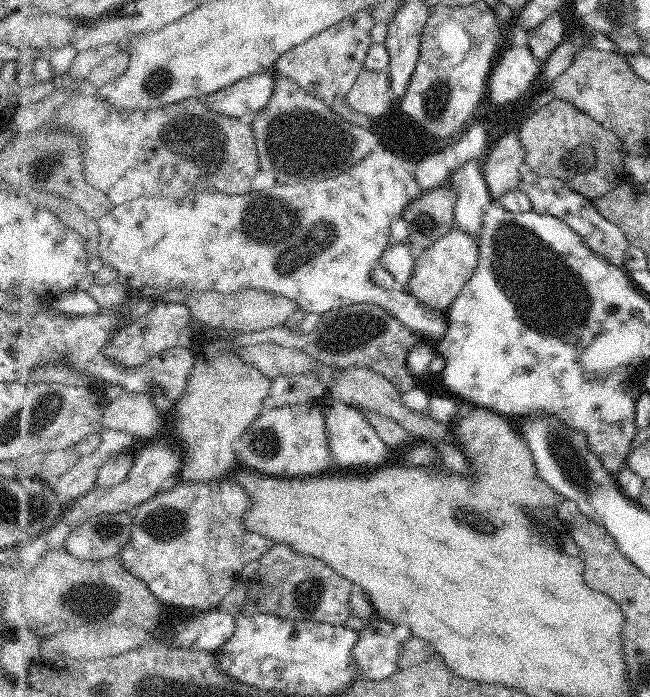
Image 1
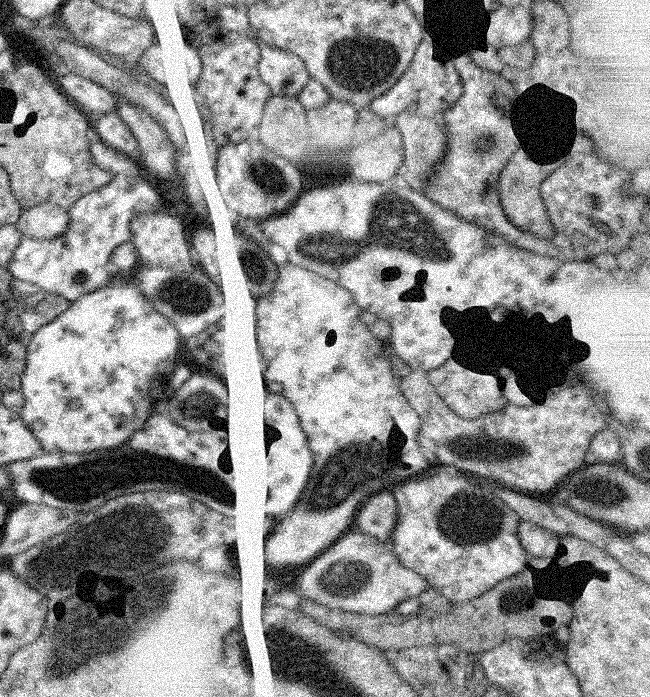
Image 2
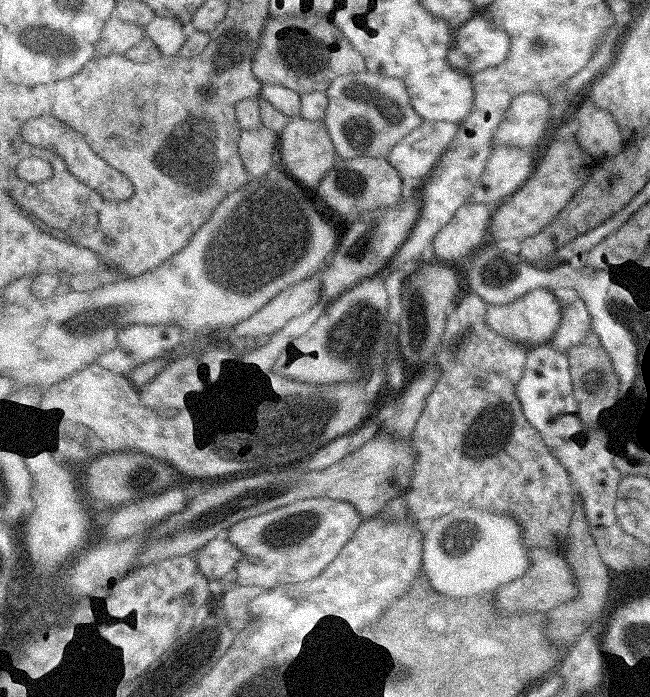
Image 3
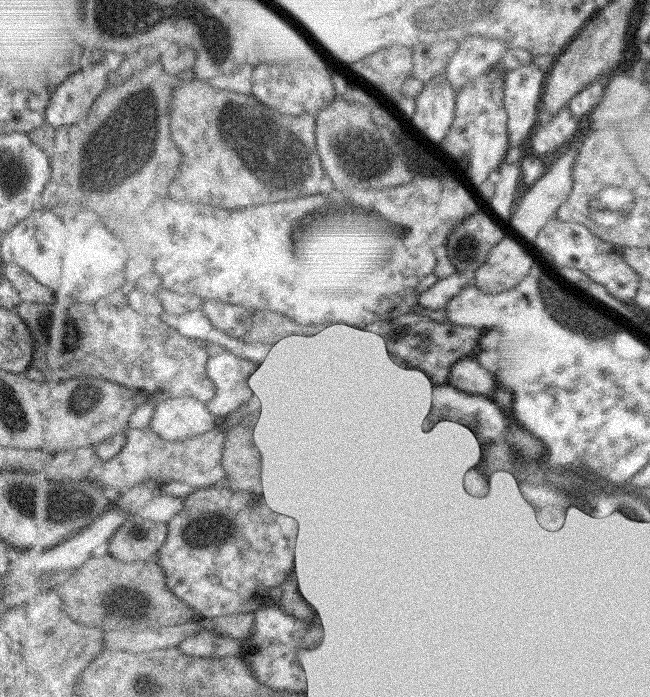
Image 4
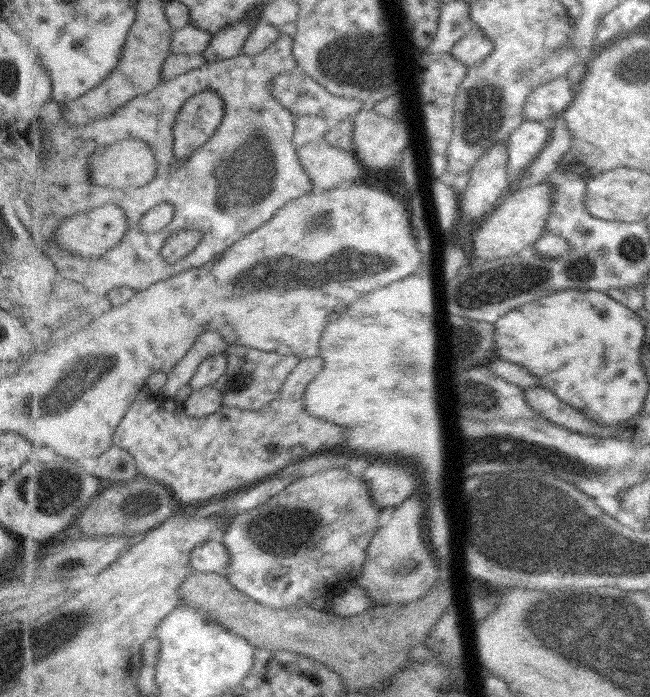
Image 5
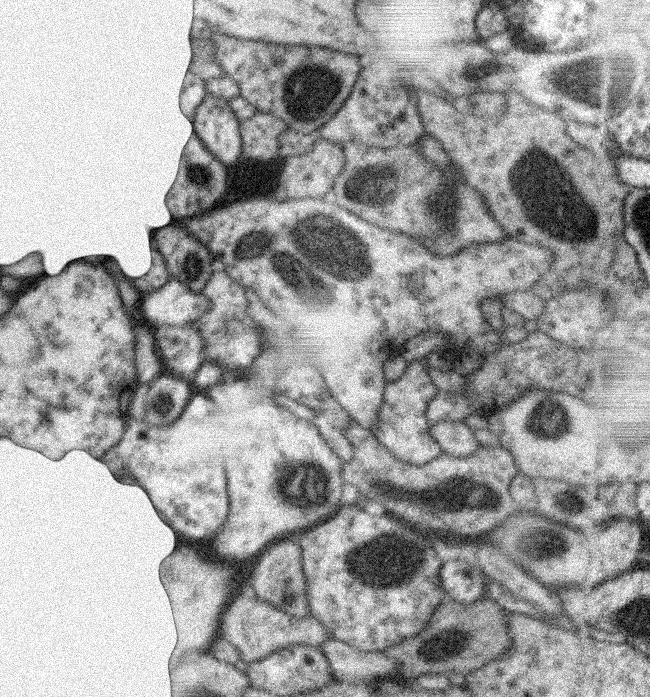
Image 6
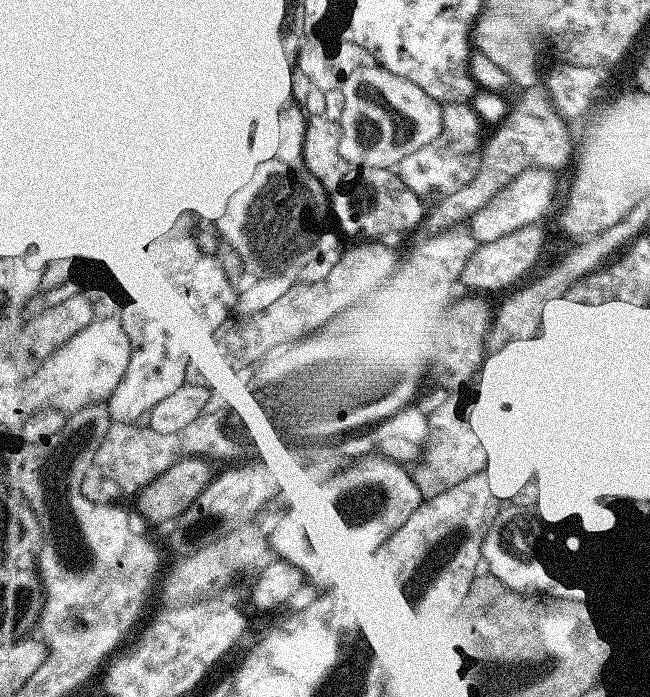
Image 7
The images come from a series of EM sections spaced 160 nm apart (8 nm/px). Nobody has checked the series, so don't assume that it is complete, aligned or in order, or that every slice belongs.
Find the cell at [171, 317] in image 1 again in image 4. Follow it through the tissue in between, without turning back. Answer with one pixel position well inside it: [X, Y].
[108, 340]

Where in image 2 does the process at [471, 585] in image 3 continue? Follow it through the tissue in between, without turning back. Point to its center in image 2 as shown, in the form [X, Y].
[363, 434]

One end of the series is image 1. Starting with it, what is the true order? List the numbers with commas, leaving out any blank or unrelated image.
1, 4, 6, 2, 5, 3, 7

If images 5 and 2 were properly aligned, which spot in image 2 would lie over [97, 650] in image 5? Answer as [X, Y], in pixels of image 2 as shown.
[622, 647]

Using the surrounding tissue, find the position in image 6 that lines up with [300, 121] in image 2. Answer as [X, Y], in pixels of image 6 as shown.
[233, 144]

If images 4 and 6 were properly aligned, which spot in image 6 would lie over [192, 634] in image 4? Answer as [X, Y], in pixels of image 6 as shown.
[420, 668]

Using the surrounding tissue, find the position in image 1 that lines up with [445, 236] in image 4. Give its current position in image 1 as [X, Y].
[405, 220]

